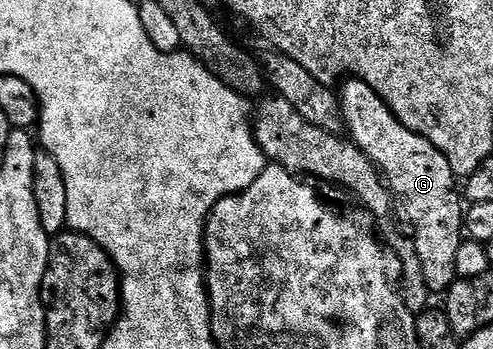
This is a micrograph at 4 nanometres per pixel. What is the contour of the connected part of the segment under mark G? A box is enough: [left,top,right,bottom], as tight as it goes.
[342,79,465,293]

